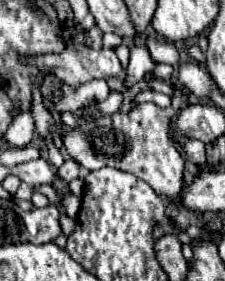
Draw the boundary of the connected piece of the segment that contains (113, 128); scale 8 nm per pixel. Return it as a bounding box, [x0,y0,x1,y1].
[63,102,185,200]

